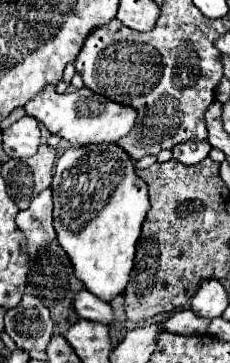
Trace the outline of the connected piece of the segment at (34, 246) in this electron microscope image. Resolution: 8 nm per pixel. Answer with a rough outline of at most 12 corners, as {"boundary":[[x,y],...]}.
{"boundary":[[51,190],[17,214],[29,256],[55,240]]}

